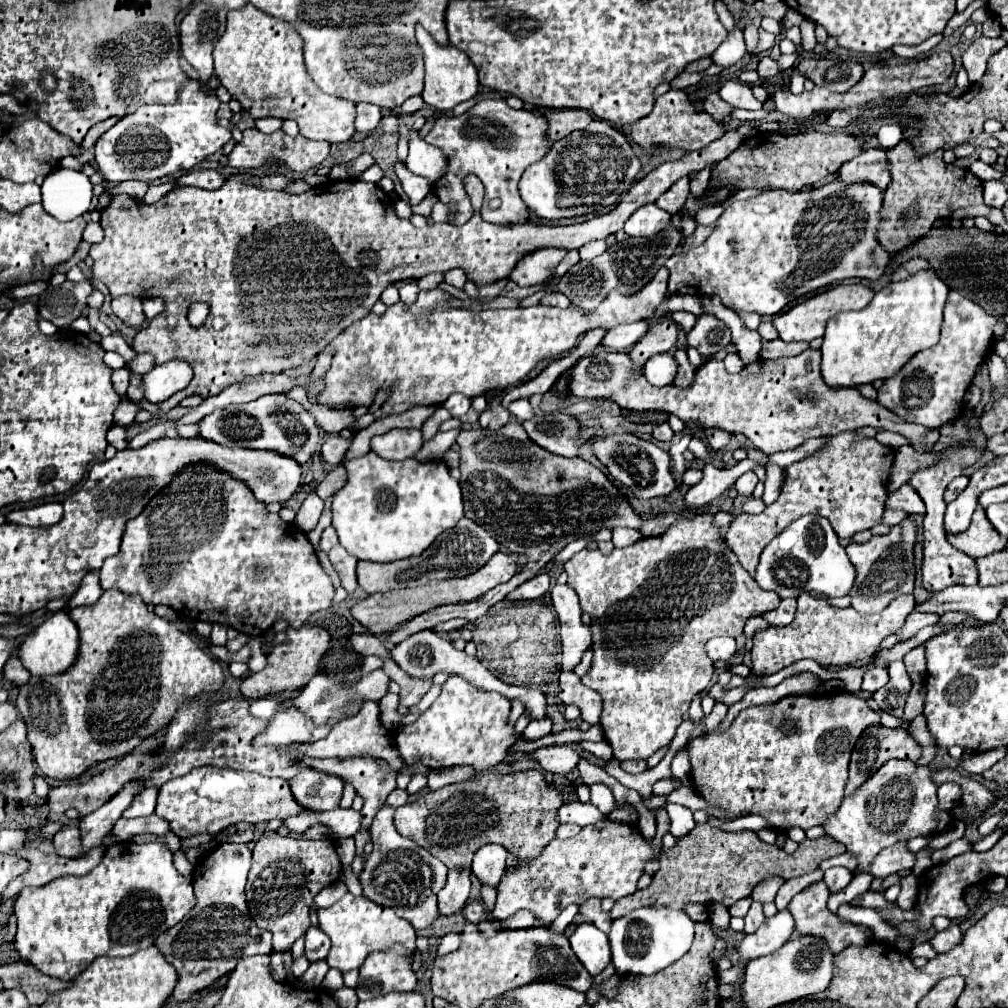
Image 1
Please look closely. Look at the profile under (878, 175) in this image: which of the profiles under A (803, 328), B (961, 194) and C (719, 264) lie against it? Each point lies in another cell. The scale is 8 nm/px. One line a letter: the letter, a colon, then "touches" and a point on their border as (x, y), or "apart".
A: apart
B: touches (887, 169)
C: touches (857, 182)

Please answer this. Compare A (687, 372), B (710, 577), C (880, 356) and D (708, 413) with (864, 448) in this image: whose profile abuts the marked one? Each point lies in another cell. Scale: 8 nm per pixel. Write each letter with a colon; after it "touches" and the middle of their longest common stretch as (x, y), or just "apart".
A: apart
B: touches (738, 558)
C: apart
D: touches (841, 432)

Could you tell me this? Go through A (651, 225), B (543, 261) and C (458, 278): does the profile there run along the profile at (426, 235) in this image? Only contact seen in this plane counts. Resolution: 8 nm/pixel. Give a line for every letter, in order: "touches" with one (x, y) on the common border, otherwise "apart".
A: touches (635, 210)
B: touches (532, 251)
C: touches (460, 268)

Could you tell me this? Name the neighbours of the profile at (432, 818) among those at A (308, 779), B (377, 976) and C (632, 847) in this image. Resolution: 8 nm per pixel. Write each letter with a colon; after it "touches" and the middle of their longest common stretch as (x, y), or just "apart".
A: apart
B: apart
C: touches (539, 856)

